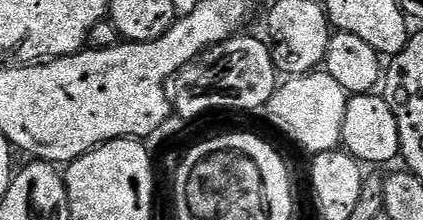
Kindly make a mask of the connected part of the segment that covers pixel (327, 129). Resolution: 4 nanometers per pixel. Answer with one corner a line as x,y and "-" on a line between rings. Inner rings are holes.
317,69
306,75
288,77
277,86
266,111
272,114
272,123
288,135
308,153
335,151
342,143
342,117
346,117
348,92
330,77
327,70
-
285,81
285,83
284,83

